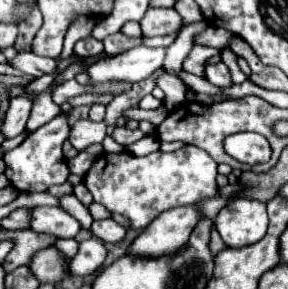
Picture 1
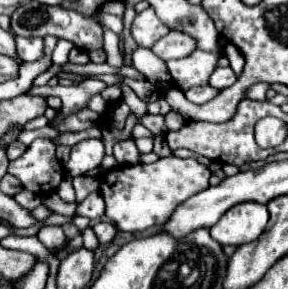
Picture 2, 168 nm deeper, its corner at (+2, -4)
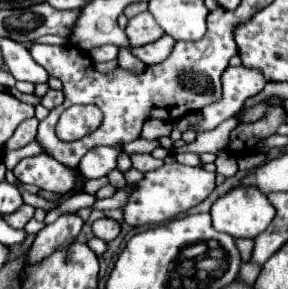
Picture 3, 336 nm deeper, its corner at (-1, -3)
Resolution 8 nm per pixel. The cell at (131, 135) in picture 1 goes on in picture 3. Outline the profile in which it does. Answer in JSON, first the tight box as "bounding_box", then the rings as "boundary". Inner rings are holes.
{"bounding_box":[129,153,163,173],"boundary":[[[131,153],[129,157],[131,157],[131,161],[133,161],[133,167],[139,169],[139,171],[143,171],[143,173],[153,171],[153,169],[159,169],[159,167],[163,165],[161,159],[151,157],[149,153]]]}

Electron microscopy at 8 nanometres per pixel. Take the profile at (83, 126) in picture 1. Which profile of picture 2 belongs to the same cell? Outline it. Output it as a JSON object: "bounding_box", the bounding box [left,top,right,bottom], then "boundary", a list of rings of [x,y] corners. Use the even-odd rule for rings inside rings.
{"bounding_box":[66,140,104,176],"boundary":[[[82,140],[72,148],[70,160],[66,164],[66,172],[70,176],[82,176],[100,166],[104,158],[104,144],[102,140]]]}

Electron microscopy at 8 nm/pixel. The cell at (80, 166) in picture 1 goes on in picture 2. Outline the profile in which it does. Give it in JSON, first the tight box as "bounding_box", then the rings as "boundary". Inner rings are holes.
{"bounding_box":[56,175,76,203],"boundary":[[[66,175],[64,177],[64,180],[62,180],[60,185],[56,189],[56,193],[66,203],[76,202],[76,195],[75,195],[75,190],[73,188],[71,176]]]}

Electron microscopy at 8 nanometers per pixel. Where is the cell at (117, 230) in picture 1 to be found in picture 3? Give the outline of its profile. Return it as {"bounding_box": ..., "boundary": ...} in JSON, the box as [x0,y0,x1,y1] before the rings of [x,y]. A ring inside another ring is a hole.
{"bounding_box":[93,219,119,241],"boundary":[[[97,219],[95,223],[93,223],[93,233],[95,233],[95,237],[99,237],[99,239],[103,239],[103,241],[113,241],[117,235],[119,235],[119,223],[117,221],[113,221],[113,219]]]}

